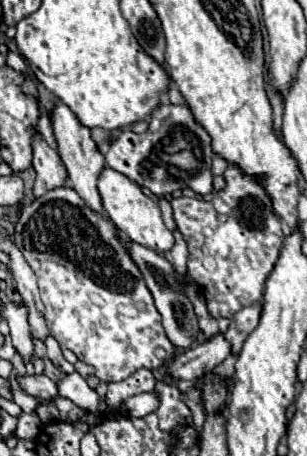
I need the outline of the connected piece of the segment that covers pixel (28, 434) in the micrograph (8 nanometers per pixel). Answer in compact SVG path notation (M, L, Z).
M22 412L22 414L18 416L16 436L18 436L20 440L34 440L34 438L38 436L40 428L42 428L42 422L40 422L40 418L38 418L36 412L30 412L30 414Z

